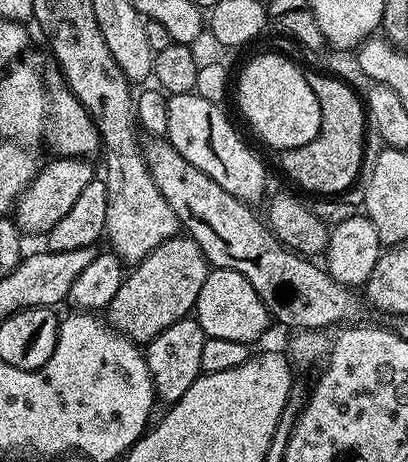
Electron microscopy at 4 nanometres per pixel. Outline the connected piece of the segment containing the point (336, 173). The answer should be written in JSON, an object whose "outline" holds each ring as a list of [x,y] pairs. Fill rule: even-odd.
{"outline":[[[307,71],[310,92],[318,100],[320,131],[310,144],[279,151],[280,166],[284,174],[296,186],[309,190],[312,196],[340,196],[356,182],[360,165],[364,162],[364,126],[366,130],[366,106],[340,78]]]}

